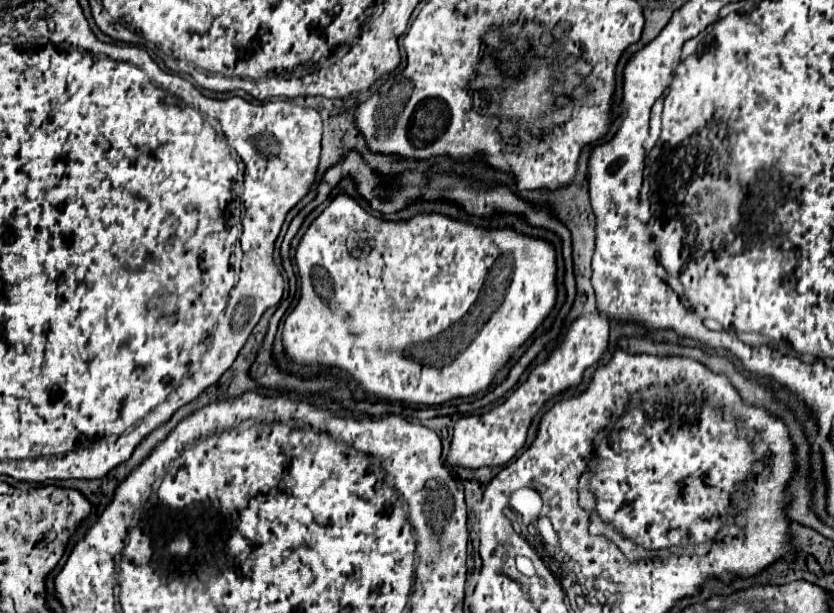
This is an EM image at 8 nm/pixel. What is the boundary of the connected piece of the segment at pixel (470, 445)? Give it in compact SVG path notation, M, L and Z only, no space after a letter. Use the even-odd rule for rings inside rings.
M602 314L580 316L566 332L558 350L552 352L552 356L542 366L534 368L528 380L520 384L518 390L504 404L498 404L494 410L482 416L468 416L456 422L446 464L478 470L484 466L504 466L506 462L510 462L524 446L530 422L540 412L540 408L554 396L570 388L576 388L582 382L584 372L602 360L602 356L608 350L608 340L610 340L608 318L602 318Z

